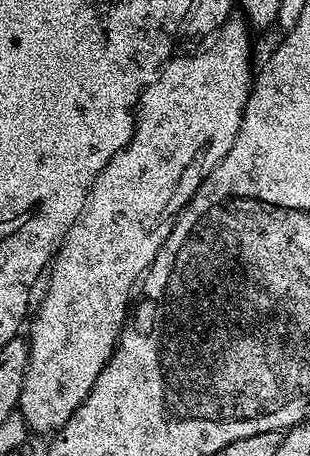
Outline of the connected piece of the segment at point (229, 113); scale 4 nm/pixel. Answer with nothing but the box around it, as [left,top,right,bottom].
[17,16,252,435]

